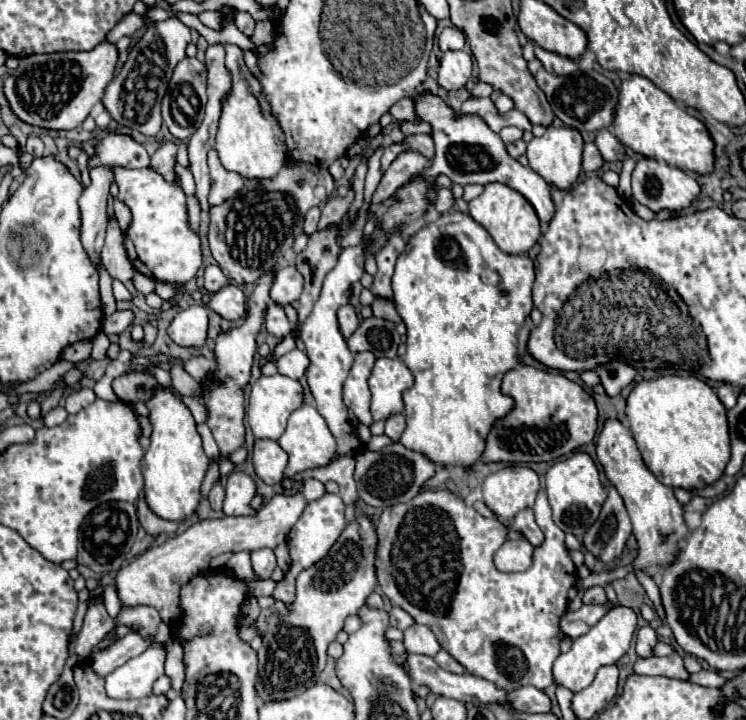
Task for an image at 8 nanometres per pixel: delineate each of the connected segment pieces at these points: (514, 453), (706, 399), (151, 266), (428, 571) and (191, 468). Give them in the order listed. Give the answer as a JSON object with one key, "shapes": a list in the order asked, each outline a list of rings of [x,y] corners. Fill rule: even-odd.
{"shapes":[[[[519,363],[515,369],[505,373],[501,391],[515,399],[515,407],[501,421],[497,421],[489,433],[483,461],[553,461],[575,451],[577,447],[587,445],[597,433],[599,421],[593,397],[561,373],[549,373],[545,369]]],[[[665,375],[641,381],[627,397],[627,419],[645,465],[667,487],[699,491],[713,485],[729,461],[727,409],[697,377]]],[[[117,169],[115,183],[119,187],[119,199],[129,205],[133,221],[125,233],[125,247],[133,267],[157,281],[181,285],[191,281],[201,267],[199,237],[189,229],[185,195],[181,187],[167,183],[153,169]]],[[[545,489],[539,491],[533,509],[541,509],[545,543],[535,549],[535,563],[523,573],[501,573],[493,563],[493,555],[507,541],[509,529],[495,519],[485,519],[449,491],[421,491],[407,503],[383,509],[375,525],[379,541],[375,551],[375,573],[383,593],[393,605],[405,609],[415,623],[427,625],[437,635],[439,645],[459,661],[469,675],[487,679],[505,691],[513,691],[527,683],[541,690],[554,684],[553,663],[561,643],[559,619],[567,611],[567,591],[577,581],[575,565],[563,543],[565,533],[553,523]]],[[[161,389],[147,403],[149,419],[153,423],[151,447],[147,449],[141,471],[145,477],[145,501],[149,509],[161,517],[175,523],[189,519],[201,501],[201,481],[205,477],[209,459],[203,453],[201,437],[195,429],[193,415],[179,401],[177,395]]]]}

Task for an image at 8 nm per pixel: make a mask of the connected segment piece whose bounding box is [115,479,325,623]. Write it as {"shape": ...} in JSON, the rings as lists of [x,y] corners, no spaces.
{"shape":[[[307,479],[299,493],[281,493],[269,499],[253,515],[241,517],[221,517],[221,519],[203,519],[191,525],[181,535],[169,537],[163,545],[145,551],[135,557],[131,563],[123,565],[115,575],[115,591],[119,595],[121,607],[155,607],[159,609],[163,621],[171,623],[181,619],[181,587],[187,585],[195,575],[209,569],[209,561],[227,551],[253,551],[261,547],[277,547],[285,541],[291,527],[301,517],[305,503],[315,501],[325,495],[325,487],[317,479]]]}

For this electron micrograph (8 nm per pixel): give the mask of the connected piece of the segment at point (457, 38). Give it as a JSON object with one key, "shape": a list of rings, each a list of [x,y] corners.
{"shape":[[[445,27],[439,35],[439,49],[449,51],[449,49],[463,49],[465,47],[465,35],[457,27]]]}

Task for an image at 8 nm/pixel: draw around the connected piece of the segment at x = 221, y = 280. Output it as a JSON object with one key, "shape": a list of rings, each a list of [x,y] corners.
{"shape":[[[209,265],[205,269],[203,277],[205,277],[205,291],[209,291],[209,293],[217,293],[219,289],[223,289],[229,283],[229,279],[223,275],[223,271],[217,265]]]}

